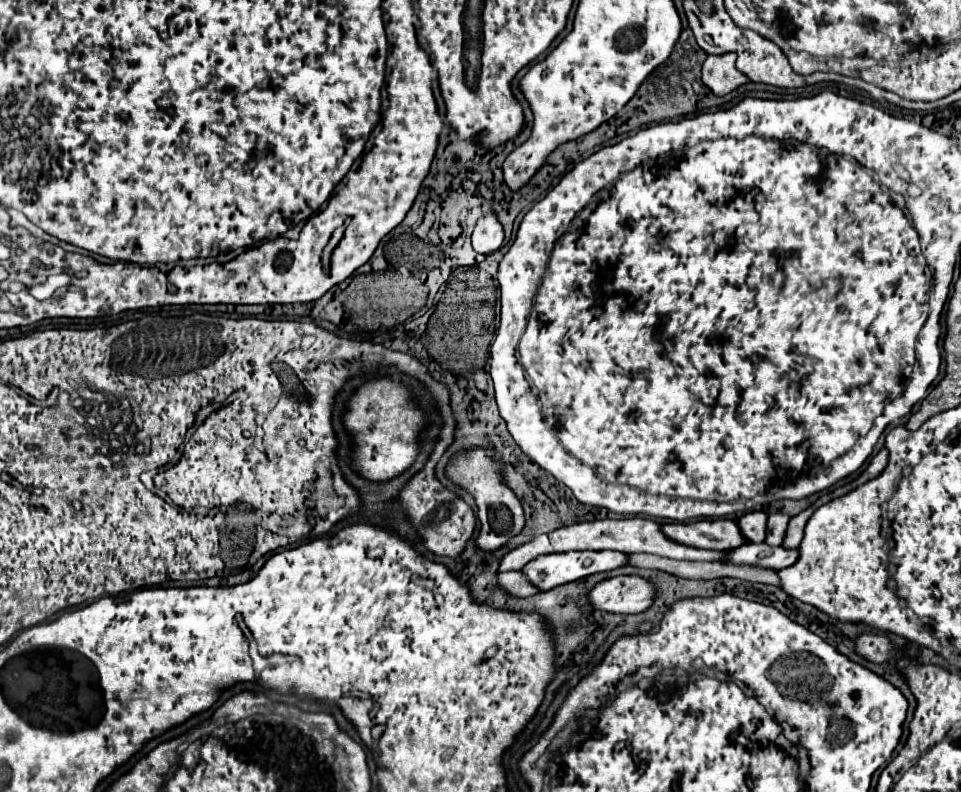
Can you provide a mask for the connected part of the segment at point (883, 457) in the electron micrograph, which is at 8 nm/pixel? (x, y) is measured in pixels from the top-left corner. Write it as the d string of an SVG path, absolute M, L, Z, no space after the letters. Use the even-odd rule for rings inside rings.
M882 447L882 449L870 459L870 463L868 463L868 467L866 467L868 475L870 475L870 477L878 477L878 475L884 471L886 463L888 463L888 449Z

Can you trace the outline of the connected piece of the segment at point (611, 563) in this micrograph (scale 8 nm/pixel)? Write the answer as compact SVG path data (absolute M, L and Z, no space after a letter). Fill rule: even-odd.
M570 551L536 557L522 567L522 575L534 583L538 591L548 591L580 577L612 571L624 565L628 565L628 555L620 551ZM542 571L548 571L544 579L540 577Z

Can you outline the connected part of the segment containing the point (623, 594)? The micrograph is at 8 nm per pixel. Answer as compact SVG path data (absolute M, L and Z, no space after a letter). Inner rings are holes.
M618 575L596 583L588 601L594 609L608 613L640 613L652 605L654 587L638 575Z

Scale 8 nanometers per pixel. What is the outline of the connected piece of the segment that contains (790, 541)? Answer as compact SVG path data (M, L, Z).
M830 495L818 497L816 503L812 503L808 509L804 509L802 513L798 513L798 515L794 515L794 517L790 519L790 525L788 525L788 529L786 529L786 541L782 541L782 547L786 547L786 549L796 549L796 547L798 547L798 543L802 541L802 535L804 535L804 525L806 525L806 521L810 519L810 515L812 515L820 505L824 505L828 499L830 499Z

